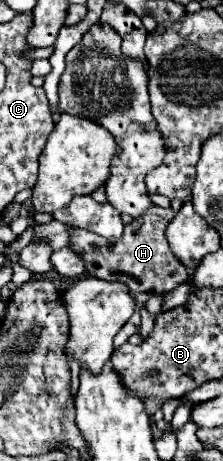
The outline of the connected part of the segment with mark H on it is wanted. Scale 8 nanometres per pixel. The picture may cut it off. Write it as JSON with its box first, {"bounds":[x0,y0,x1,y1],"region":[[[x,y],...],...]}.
{"bounds":[68,206,188,306],"region":[[[152,206],[148,208],[148,212],[144,212],[144,216],[140,216],[140,220],[134,220],[132,224],[128,224],[124,228],[124,234],[118,240],[106,240],[88,230],[72,228],[72,240],[68,248],[74,250],[84,260],[86,272],[90,276],[96,276],[108,282],[128,284],[128,292],[132,292],[132,298],[136,300],[136,304],[142,306],[148,296],[162,290],[168,292],[188,280],[186,268],[172,256],[166,242],[164,230],[172,218],[174,218],[172,208]]]}

